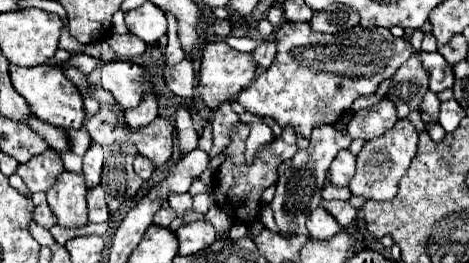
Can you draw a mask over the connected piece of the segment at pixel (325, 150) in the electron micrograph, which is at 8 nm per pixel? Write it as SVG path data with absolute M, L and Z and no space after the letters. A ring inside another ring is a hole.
M319 126L311 134L311 146L307 150L299 150L293 156L291 168L277 180L277 194L273 202L269 204L279 228L279 234L293 236L293 234L307 234L305 220L307 216L319 206L321 202L321 190L327 182L327 170L333 158L339 150L349 148L351 138L345 136L345 132L335 130L335 126Z

